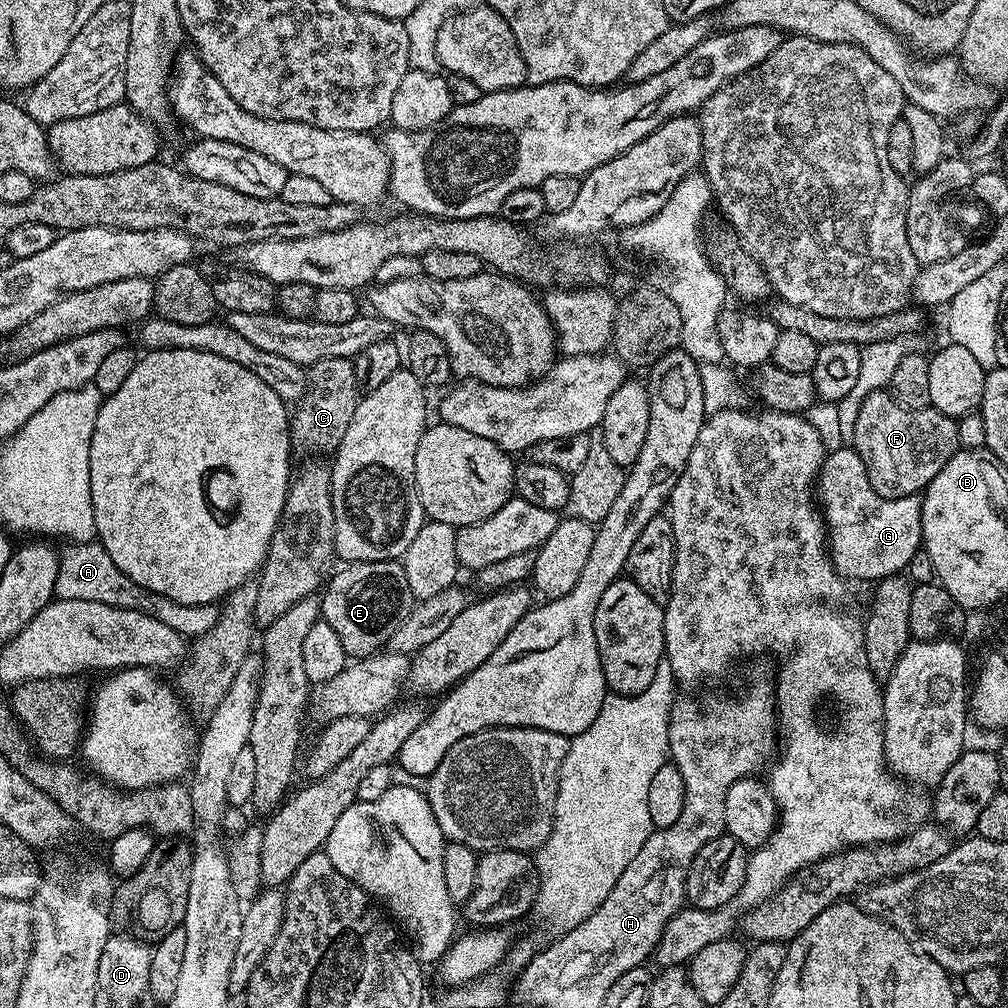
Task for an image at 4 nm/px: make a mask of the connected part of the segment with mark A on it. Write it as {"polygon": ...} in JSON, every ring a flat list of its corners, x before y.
{"polygon":[[72,542,67,546,69,548,65,552,61,551,58,556,60,565,56,578,56,596,59,599,102,602,106,606,138,610,142,614,158,618,158,622,166,622,170,630,185,638,204,636,220,617,220,609,216,604,174,602,162,594,154,594,138,586,138,582,126,578,126,574,122,574,122,570,114,566,114,558,110,558,110,554,106,554,106,550,98,542]]}

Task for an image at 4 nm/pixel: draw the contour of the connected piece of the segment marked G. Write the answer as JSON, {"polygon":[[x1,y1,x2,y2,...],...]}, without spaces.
{"polygon":[[855,447,829,451,818,473,818,508,826,525,826,544,833,568,849,581,879,582,903,573,910,558,922,548,920,501,919,495,897,500,878,495]]}

